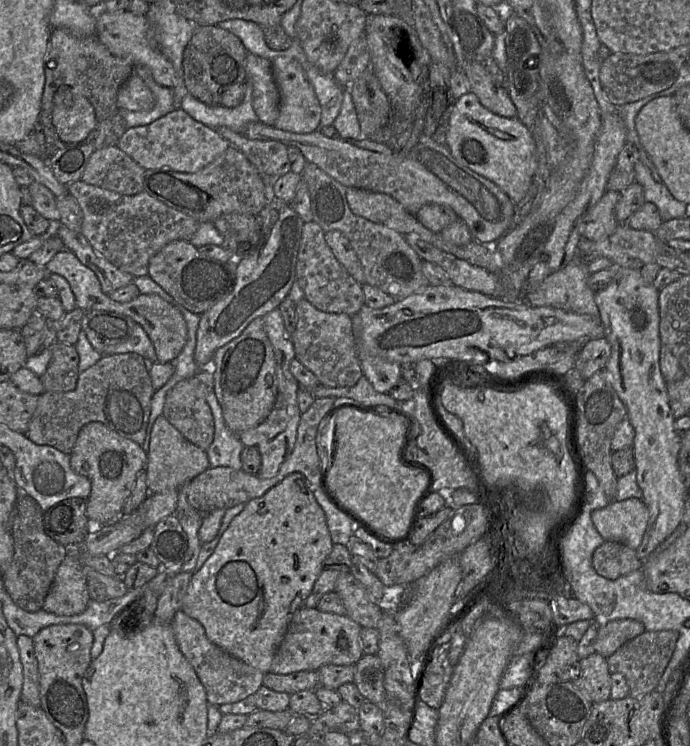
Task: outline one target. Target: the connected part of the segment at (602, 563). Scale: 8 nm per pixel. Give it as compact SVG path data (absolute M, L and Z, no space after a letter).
M605 541L593 552L592 565L598 575L615 580L641 569L643 561L638 558L636 549L622 543Z

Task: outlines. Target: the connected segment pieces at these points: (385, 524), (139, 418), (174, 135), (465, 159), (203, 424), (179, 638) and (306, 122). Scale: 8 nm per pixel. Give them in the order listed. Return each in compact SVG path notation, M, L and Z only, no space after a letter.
M351 407L340 408L334 417L328 486L345 507L389 537L407 533L427 482L423 471L406 467L399 461L405 428L406 421L400 415L366 413Z
M130 352L103 355L97 363L79 374L72 391L44 392L39 396L24 435L37 445L52 446L70 455L81 428L90 422L99 422L141 446L146 435L154 392L142 356Z
M183 109L172 112L145 126L127 129L116 147L129 155L145 170L168 167L176 172L195 173L224 152L230 143L201 122L193 119Z
M468 92L455 101L445 146L458 162L499 186L516 206L528 194L538 167L537 148L531 131L517 117L494 114Z
M212 369L199 370L193 377L178 382L165 397L162 415L190 443L205 451L214 439L214 419L206 397L214 390Z
M181 609L175 613L170 624L179 650L191 664L205 688L209 704L218 707L241 701L254 694L262 686L265 673L231 656L213 644L207 638L201 623L187 616Z
M277 57L272 60L272 68L280 95L279 116L274 127L301 134L320 130L321 107L300 63L291 57Z

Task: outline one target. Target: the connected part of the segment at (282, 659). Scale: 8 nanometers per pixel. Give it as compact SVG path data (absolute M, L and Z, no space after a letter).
M302 607L290 620L269 672L290 674L298 671L317 671L325 664L355 665L363 655L360 645L361 629L362 627L347 615Z

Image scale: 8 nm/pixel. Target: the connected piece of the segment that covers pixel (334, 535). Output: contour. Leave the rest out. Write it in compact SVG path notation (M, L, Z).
M313 487L314 496L326 515L326 523L333 544L350 545L354 523L350 516L338 508L321 487Z

